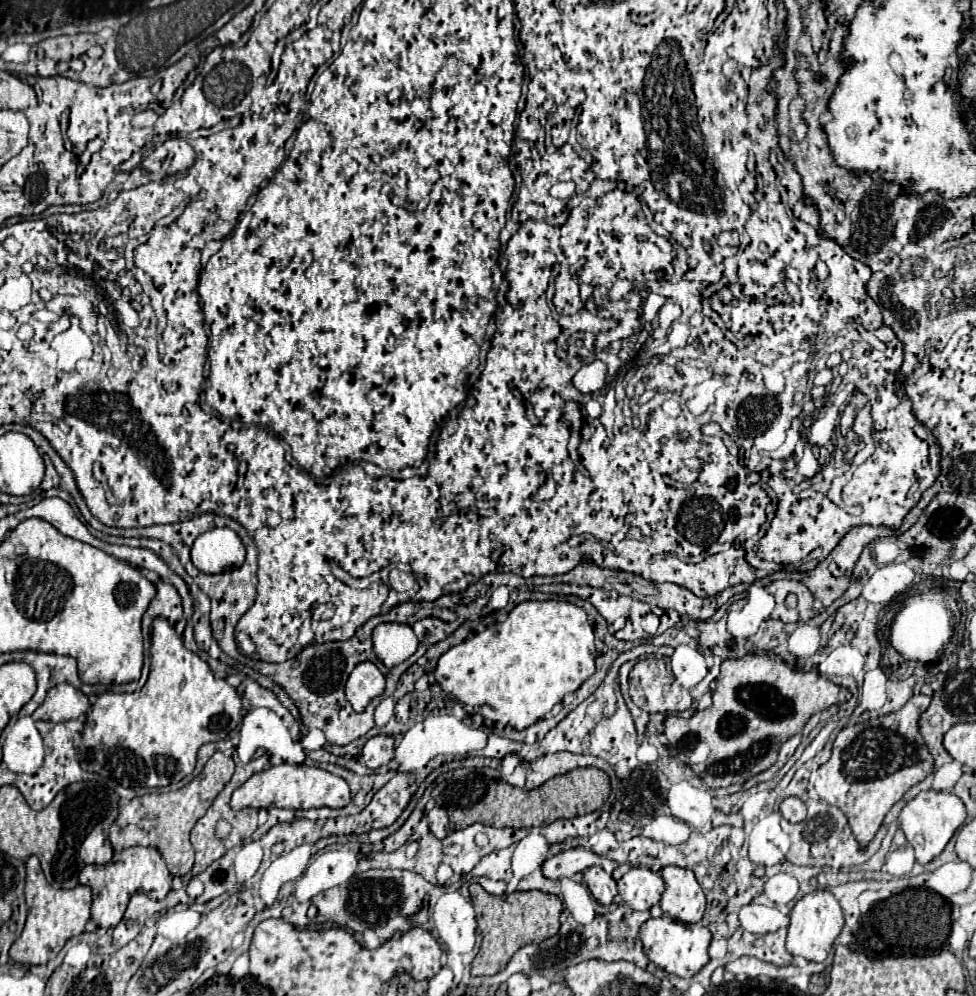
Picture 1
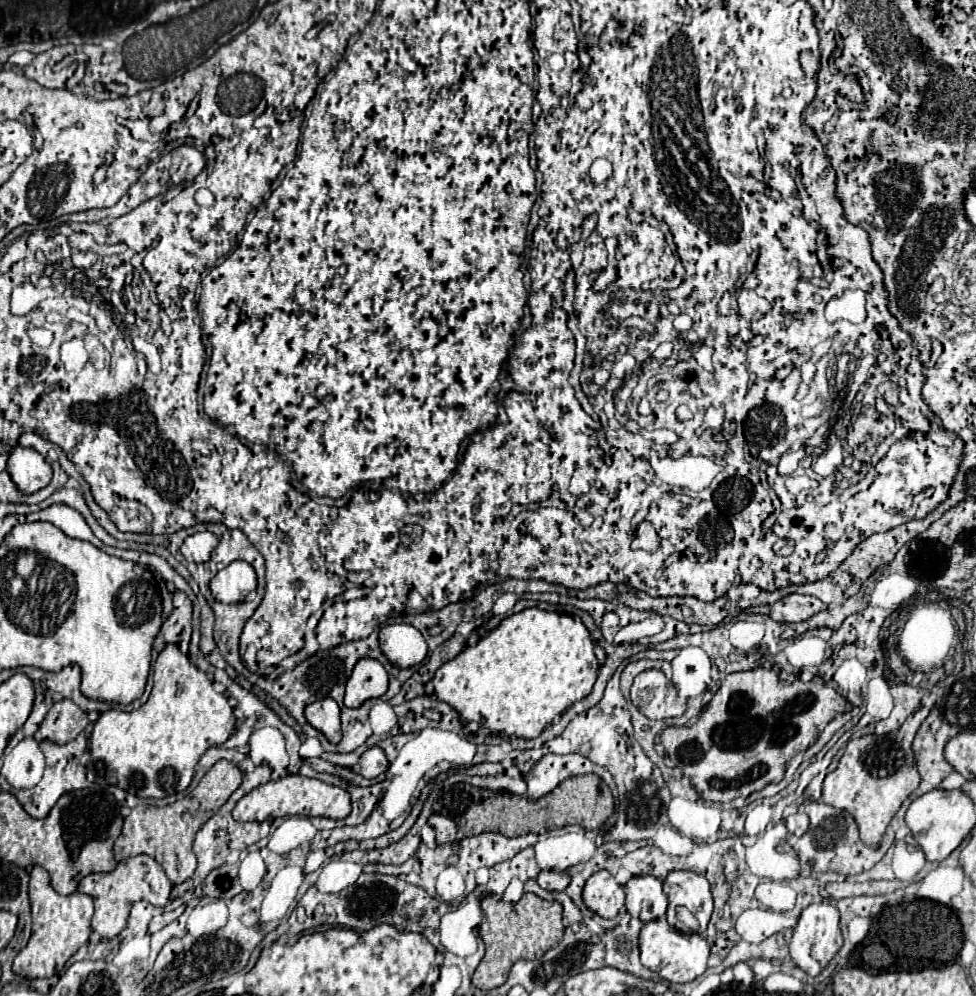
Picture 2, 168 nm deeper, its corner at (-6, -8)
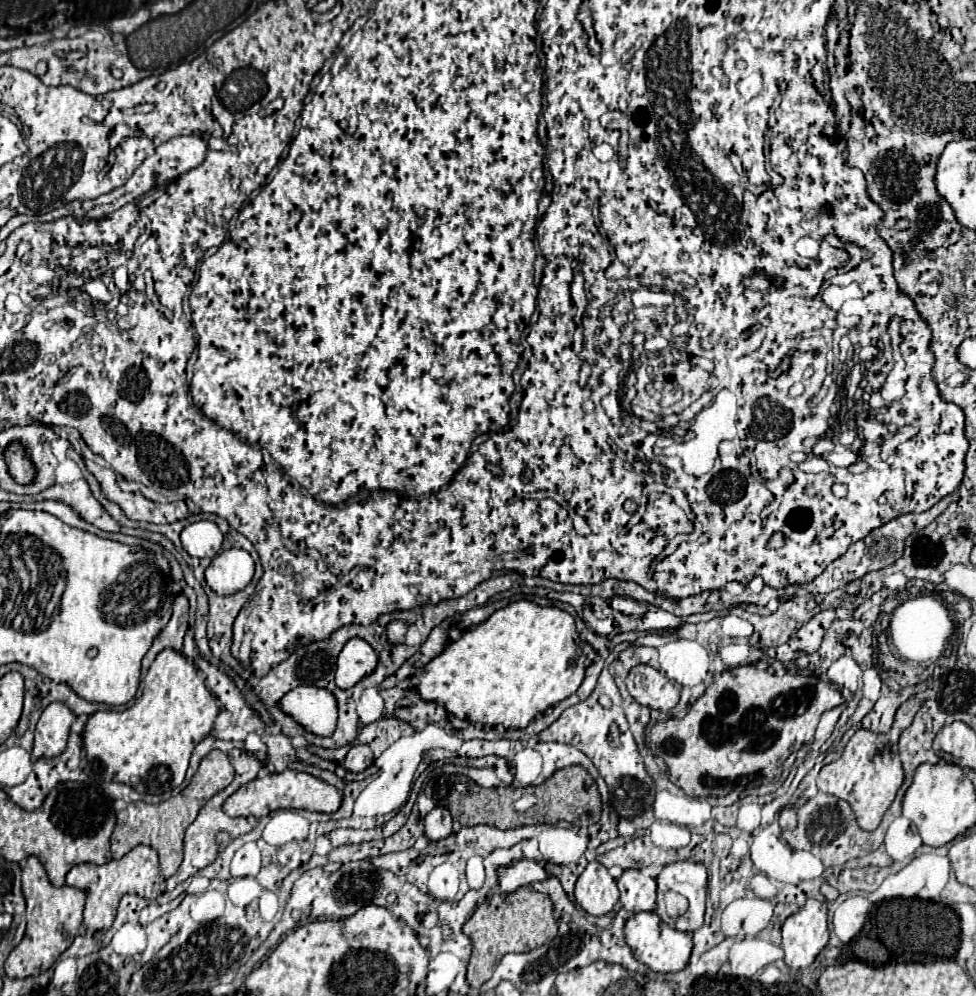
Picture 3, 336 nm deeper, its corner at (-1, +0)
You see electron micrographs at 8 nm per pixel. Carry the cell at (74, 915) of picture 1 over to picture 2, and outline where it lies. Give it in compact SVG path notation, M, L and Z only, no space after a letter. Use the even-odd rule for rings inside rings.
M34 866L30 872L30 904L32 904L32 936L24 950L14 958L14 974L24 978L50 978L66 960L84 944L92 932L90 918L94 914L94 902L88 894L74 892L60 896L50 886L50 876L42 866Z

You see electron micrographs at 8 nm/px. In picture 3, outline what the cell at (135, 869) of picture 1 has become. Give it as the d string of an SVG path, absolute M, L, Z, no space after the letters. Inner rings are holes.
M135 846L131 852L127 852L119 860L111 860L107 864L79 864L73 866L67 874L67 884L83 890L87 894L87 904L85 904L85 914L83 914L83 924L87 928L87 934L95 934L97 930L109 930L115 914L117 914L117 904L123 894L135 892L145 900L155 900L161 894L161 884L163 876L159 872L159 858L157 852L151 846Z

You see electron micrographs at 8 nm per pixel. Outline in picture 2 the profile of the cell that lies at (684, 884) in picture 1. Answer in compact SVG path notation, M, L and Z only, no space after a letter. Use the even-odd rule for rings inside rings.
M670 872L664 880L664 892L670 900L668 922L684 934L702 934L710 922L712 914L712 892L710 882L696 872ZM676 906L686 906L698 920L698 930L692 930L676 920Z

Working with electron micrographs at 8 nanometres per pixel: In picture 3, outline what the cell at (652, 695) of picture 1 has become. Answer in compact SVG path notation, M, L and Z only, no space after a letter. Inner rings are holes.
M647 664L633 666L625 684L627 684L629 694L641 706L667 712L675 708L679 702L679 686L667 680L659 670Z

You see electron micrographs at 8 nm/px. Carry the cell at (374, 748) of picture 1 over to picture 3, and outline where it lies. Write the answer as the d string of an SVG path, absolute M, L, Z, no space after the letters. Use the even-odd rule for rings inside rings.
M355 744L355 746L351 746L351 750L349 750L349 754L345 756L345 760L343 760L343 766L345 766L345 770L349 770L349 772L363 772L365 768L369 768L371 764L373 764L373 752L369 750L369 746L365 746L365 744Z

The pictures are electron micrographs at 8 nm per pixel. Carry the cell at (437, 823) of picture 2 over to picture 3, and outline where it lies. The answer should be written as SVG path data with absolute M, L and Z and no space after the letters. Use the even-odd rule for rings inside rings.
M435 806L425 818L423 818L423 824L425 824L425 836L431 840L431 842L437 842L437 840L443 840L451 834L451 814L447 808L443 806Z

